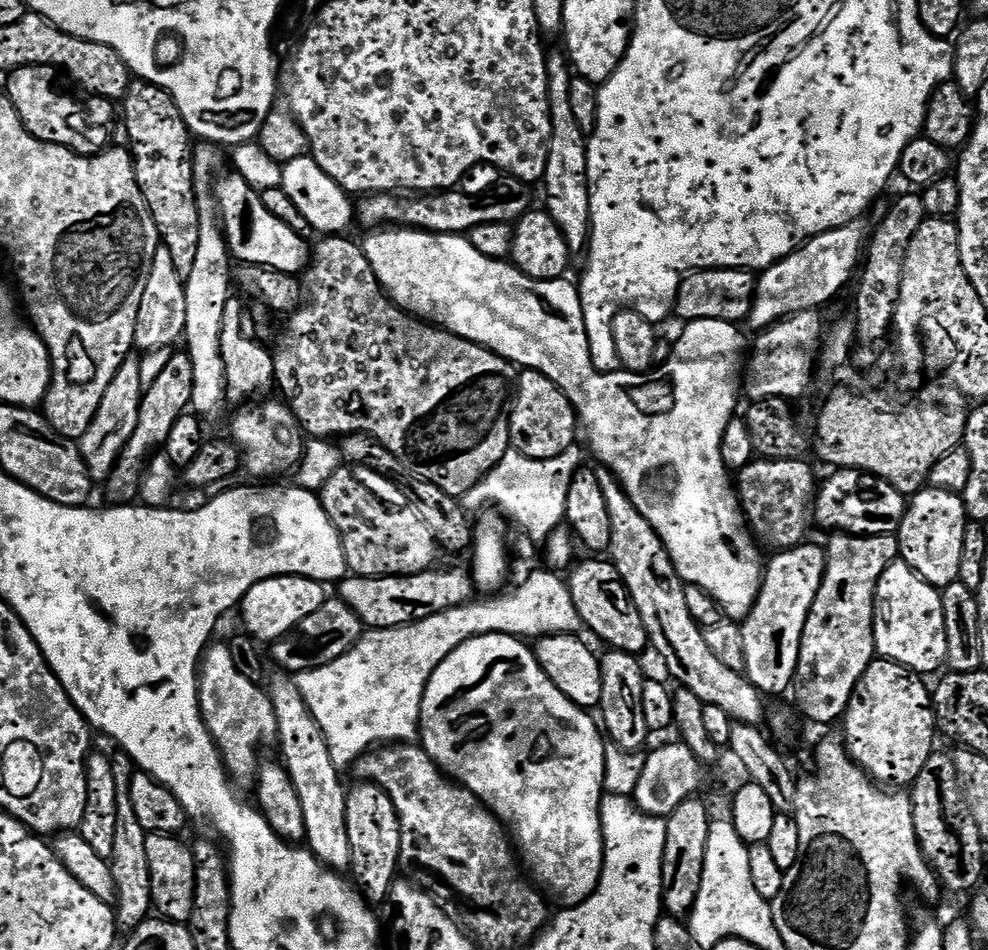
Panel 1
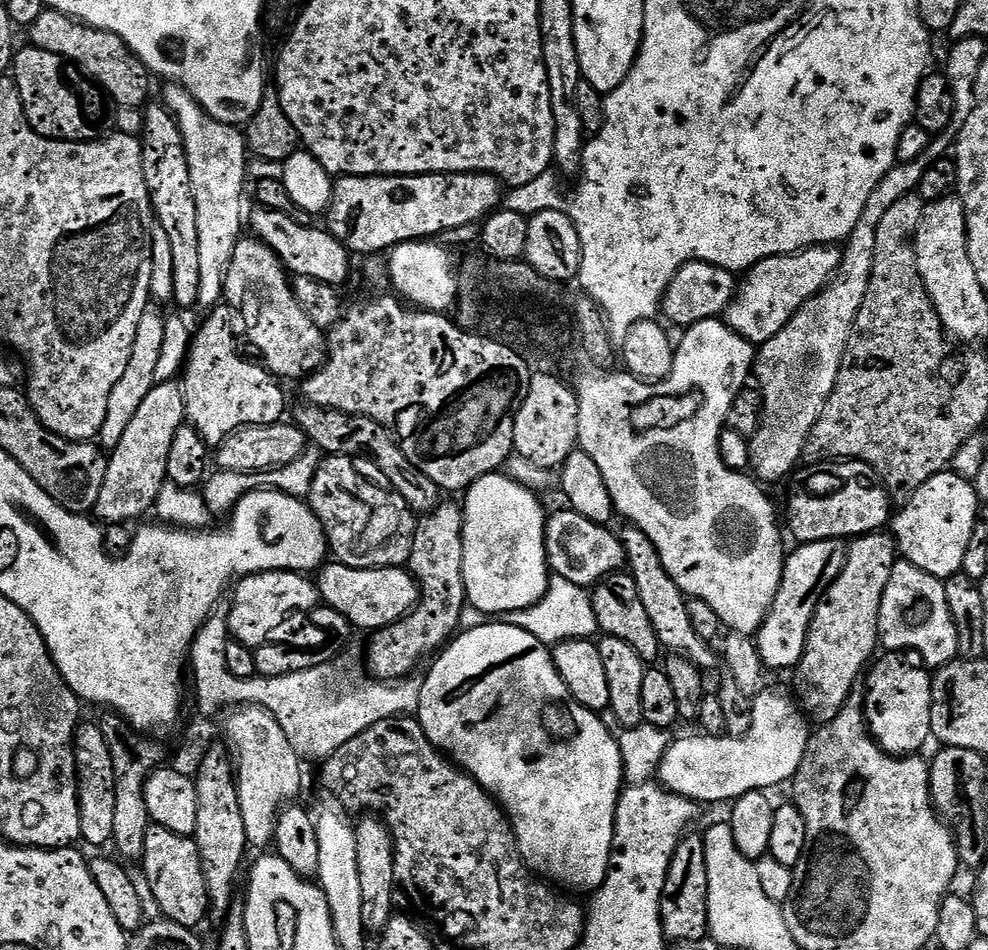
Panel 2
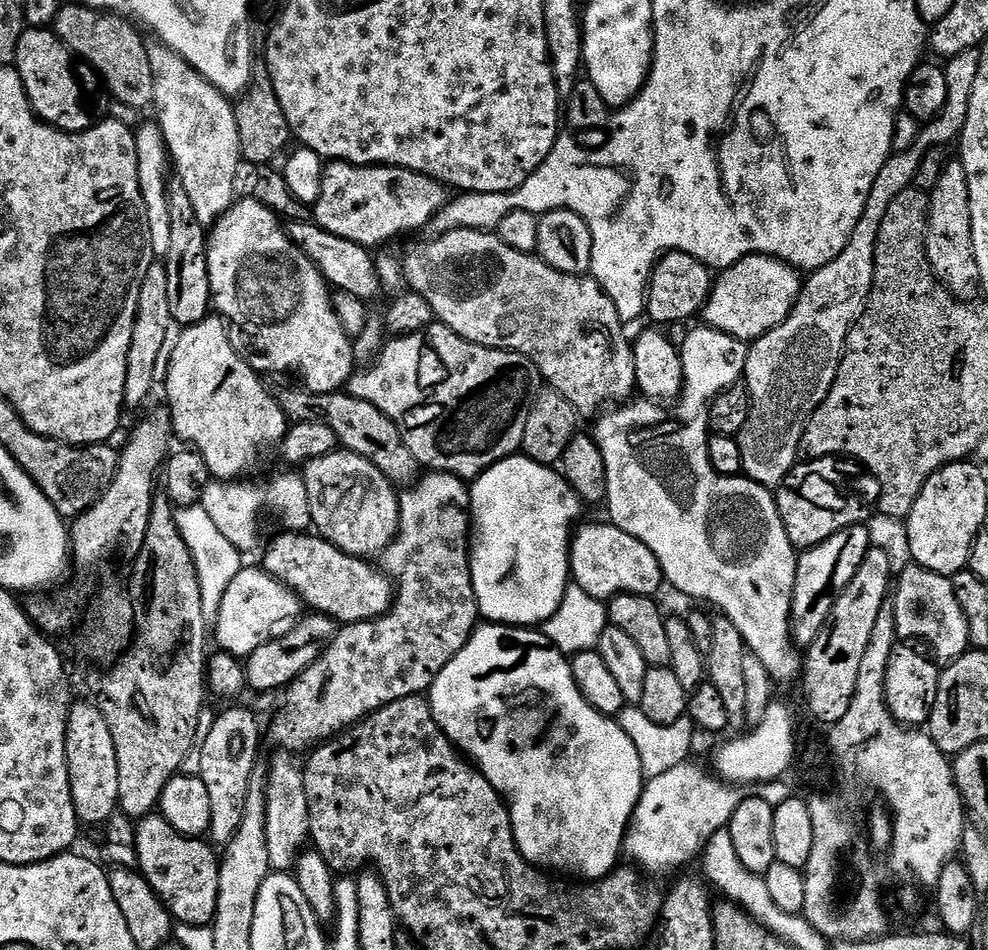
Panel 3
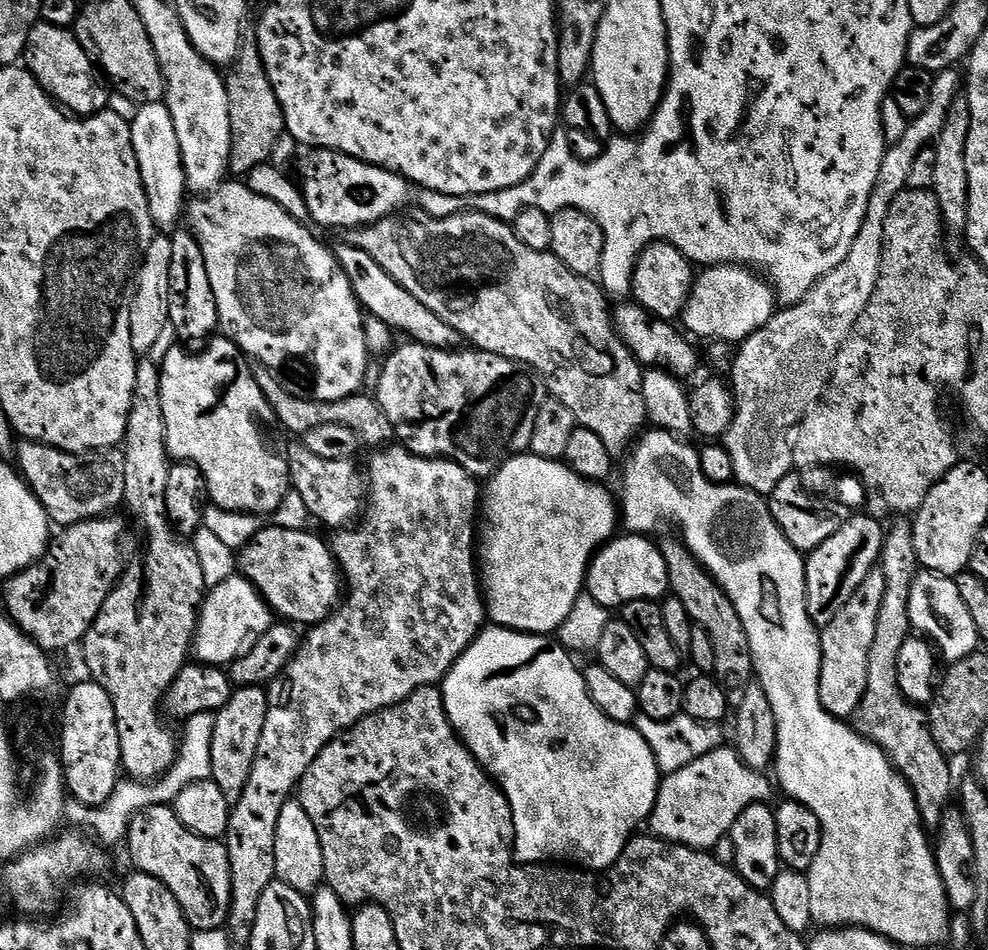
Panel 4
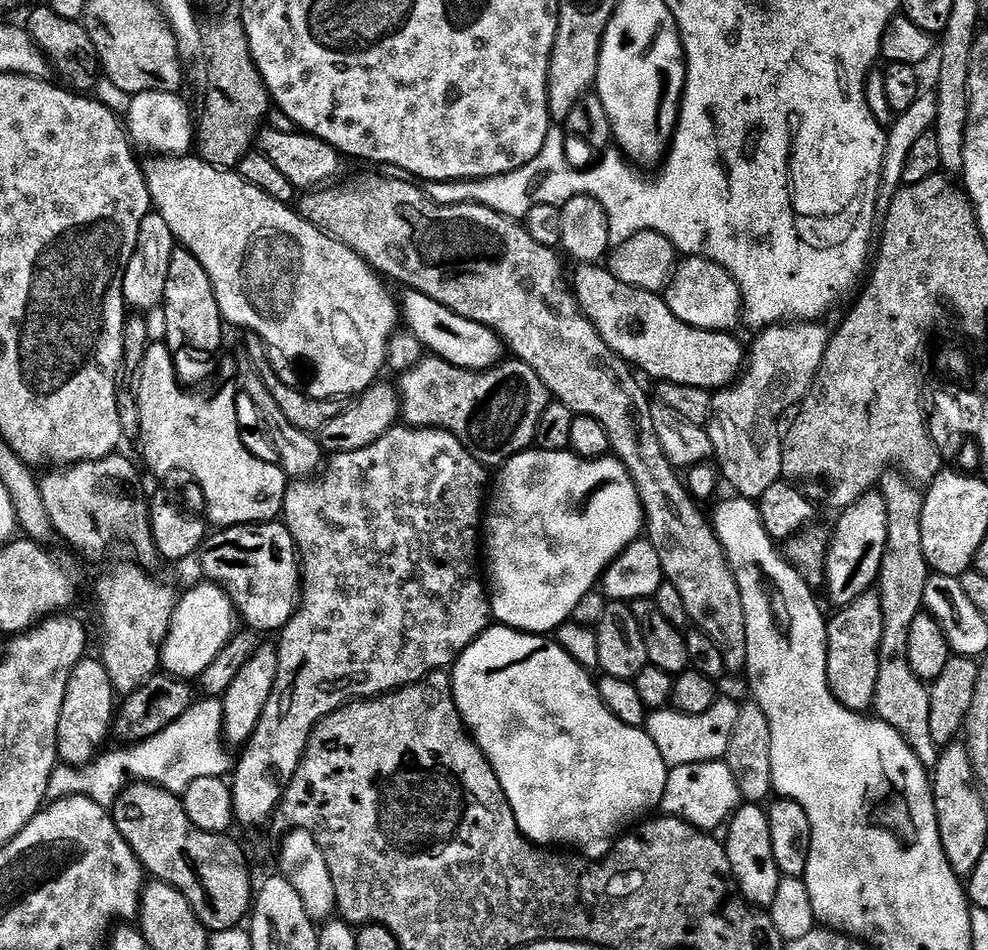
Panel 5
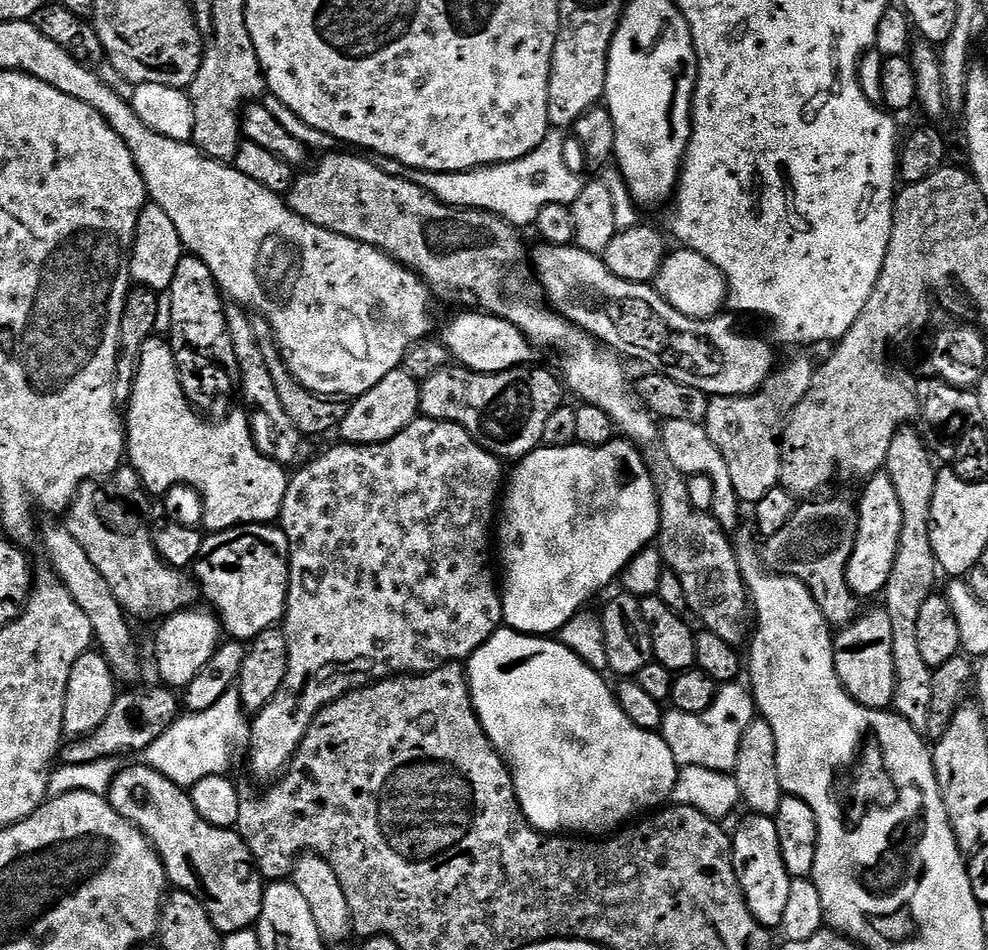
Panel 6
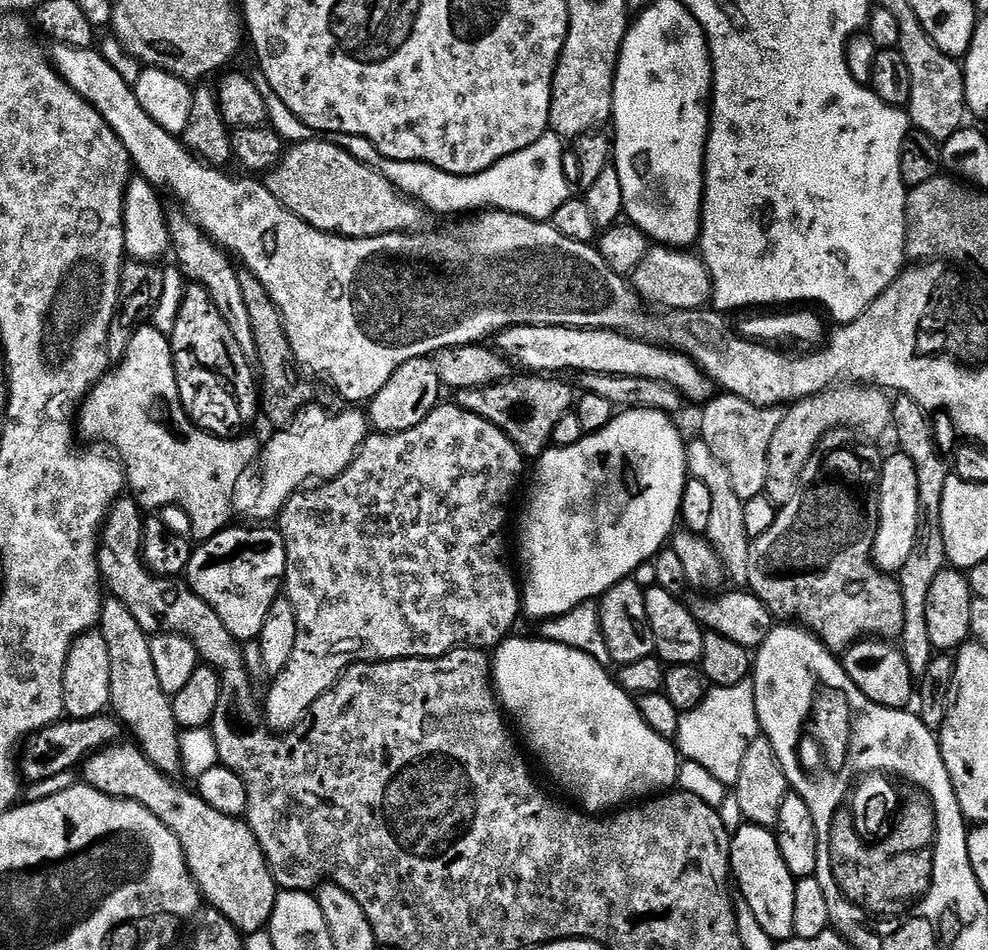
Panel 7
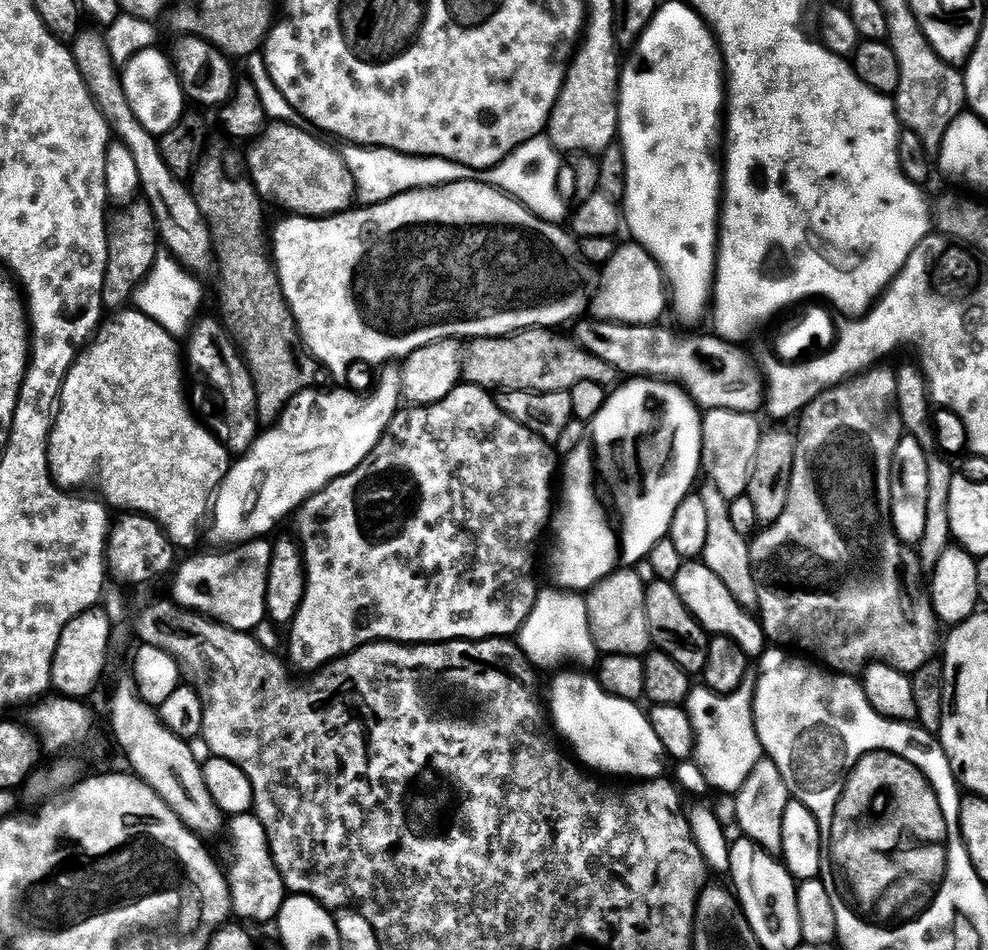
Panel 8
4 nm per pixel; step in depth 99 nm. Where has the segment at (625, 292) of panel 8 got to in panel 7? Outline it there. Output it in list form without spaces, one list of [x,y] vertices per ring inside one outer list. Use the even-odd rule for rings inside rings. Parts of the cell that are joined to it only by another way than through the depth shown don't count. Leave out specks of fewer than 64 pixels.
[[[667,246],[649,247],[646,258],[642,258],[638,270],[630,277],[630,283],[641,301],[649,305],[657,304],[652,306],[673,312],[695,312],[703,309],[703,304],[707,305],[712,299],[712,276],[703,259],[696,254],[691,256],[690,253],[688,250]]]

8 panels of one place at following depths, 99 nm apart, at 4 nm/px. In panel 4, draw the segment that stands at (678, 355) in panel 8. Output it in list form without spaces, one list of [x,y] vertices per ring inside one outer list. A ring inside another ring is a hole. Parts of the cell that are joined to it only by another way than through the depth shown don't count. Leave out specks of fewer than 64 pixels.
[[[341,242],[340,245],[335,245],[334,251],[336,261],[346,274],[346,278],[356,294],[356,299],[360,302],[361,309],[367,315],[376,316],[397,333],[405,332],[408,335],[405,337],[411,338],[415,343],[449,350],[461,347],[462,338],[458,334],[458,330],[454,330],[454,326],[442,322],[442,318],[438,318],[438,314],[426,310],[426,306],[422,306],[422,302],[418,302],[418,298],[414,298],[414,294],[410,294],[405,288],[398,286],[398,282],[394,282],[394,278],[390,278],[390,274],[386,274],[386,270],[382,270],[382,266],[378,266],[378,262],[374,262],[374,258],[370,258],[370,254],[366,254],[366,250],[355,248],[353,244],[347,242]]]

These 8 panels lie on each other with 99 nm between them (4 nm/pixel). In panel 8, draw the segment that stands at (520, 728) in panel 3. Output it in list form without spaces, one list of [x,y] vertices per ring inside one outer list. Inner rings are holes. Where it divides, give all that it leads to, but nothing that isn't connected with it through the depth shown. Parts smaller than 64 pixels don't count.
[[[558,673],[552,680],[548,704],[552,707],[551,723],[552,720],[556,723],[565,742],[576,751],[575,759],[585,769],[605,772],[608,776],[629,776],[632,782],[651,782],[665,775],[666,753],[645,709],[640,709],[639,703],[610,694],[595,675]]]

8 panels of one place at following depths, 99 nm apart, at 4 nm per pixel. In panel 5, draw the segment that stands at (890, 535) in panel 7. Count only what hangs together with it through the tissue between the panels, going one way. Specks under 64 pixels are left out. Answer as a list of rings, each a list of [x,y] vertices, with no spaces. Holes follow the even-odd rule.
[[[869,490],[847,507],[836,524],[836,533],[834,531],[831,533],[828,552],[824,557],[823,587],[828,588],[828,600],[836,610],[854,602],[858,594],[869,591],[879,581],[888,537],[883,491]]]

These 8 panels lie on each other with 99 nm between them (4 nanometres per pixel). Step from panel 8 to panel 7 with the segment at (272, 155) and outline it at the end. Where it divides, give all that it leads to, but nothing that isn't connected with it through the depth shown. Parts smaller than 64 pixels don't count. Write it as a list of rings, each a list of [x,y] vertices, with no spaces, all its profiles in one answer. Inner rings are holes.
[[[304,138],[287,149],[284,157],[276,163],[276,167],[267,173],[266,183],[270,194],[274,194],[274,198],[278,198],[278,202],[290,214],[294,214],[296,219],[306,222],[310,226],[314,226],[320,232],[329,232],[331,236],[349,236],[350,238],[370,238],[371,236],[381,236],[382,234],[390,234],[391,232],[411,232],[421,227],[426,212],[416,201],[408,199],[407,196],[400,195],[395,186],[386,179],[380,172],[375,172],[372,168],[367,168],[362,162],[358,162],[358,158],[354,158],[346,150],[338,150],[338,146],[334,146],[326,138]]]

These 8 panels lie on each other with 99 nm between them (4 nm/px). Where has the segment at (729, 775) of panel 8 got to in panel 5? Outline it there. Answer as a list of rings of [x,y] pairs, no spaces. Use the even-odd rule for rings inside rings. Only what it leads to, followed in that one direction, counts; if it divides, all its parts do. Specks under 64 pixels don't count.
[[[717,699],[716,705],[706,714],[691,716],[675,710],[656,710],[646,721],[648,736],[658,746],[658,754],[667,762],[669,769],[687,764],[701,764],[711,760],[724,760],[728,755],[730,734],[738,723],[740,704],[737,701]]]

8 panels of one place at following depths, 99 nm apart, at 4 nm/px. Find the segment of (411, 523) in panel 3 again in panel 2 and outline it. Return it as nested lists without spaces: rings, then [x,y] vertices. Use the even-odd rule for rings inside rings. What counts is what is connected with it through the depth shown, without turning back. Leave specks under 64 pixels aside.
[[[441,502],[415,525],[412,556],[407,567],[420,586],[420,603],[404,619],[371,633],[368,668],[379,681],[402,681],[411,677],[423,656],[439,653],[457,635],[468,595],[462,574],[462,526],[464,510],[459,503]]]

